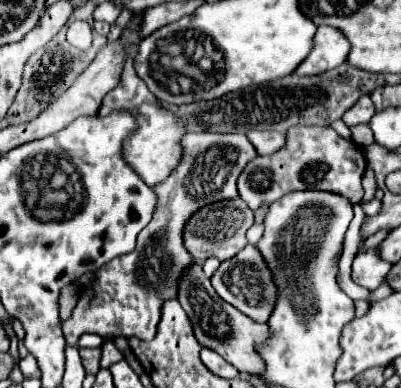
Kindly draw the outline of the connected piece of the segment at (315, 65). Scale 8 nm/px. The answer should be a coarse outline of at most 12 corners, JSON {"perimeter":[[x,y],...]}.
{"perimeter":[[320,26],[310,56],[294,74],[314,76],[340,66],[350,42],[338,28]]}

